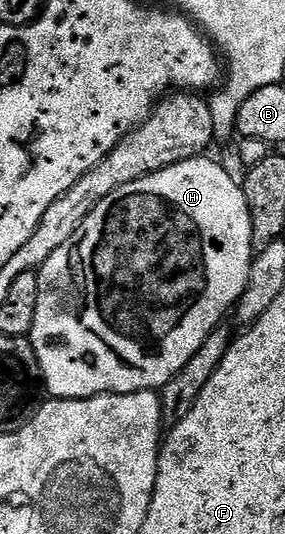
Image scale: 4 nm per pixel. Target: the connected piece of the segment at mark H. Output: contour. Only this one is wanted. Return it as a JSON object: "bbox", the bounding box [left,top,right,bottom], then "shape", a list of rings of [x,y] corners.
{"bbox":[28,156,256,399],"shape":[[[210,156],[193,158],[192,160],[184,160],[180,164],[172,164],[168,168],[164,168],[160,172],[152,172],[148,176],[144,176],[140,180],[136,180],[132,184],[124,184],[124,188],[116,188],[116,192],[112,192],[112,196],[104,196],[104,200],[100,200],[100,204],[96,204],[96,208],[88,216],[88,220],[84,220],[84,224],[76,232],[76,236],[72,236],[72,240],[68,244],[60,244],[60,248],[56,248],[56,252],[52,252],[52,256],[48,256],[48,260],[37,271],[38,283],[40,284],[40,296],[36,300],[36,320],[32,332],[28,336],[34,344],[34,351],[38,357],[38,363],[42,369],[42,385],[45,393],[51,399],[55,398],[94,398],[98,394],[131,394],[132,392],[140,392],[141,390],[161,391],[162,387],[168,384],[168,380],[172,380],[172,376],[176,376],[176,372],[180,372],[180,368],[184,368],[184,364],[188,364],[188,360],[192,360],[192,356],[196,356],[196,351],[200,349],[200,344],[204,344],[204,340],[208,340],[208,336],[215,328],[223,325],[226,313],[235,309],[238,297],[244,292],[244,288],[248,284],[248,276],[250,275],[250,263],[254,261],[256,251],[254,241],[252,240],[252,220],[250,219],[250,205],[243,192],[239,179],[234,179],[224,167],[218,162],[213,162]]]}

